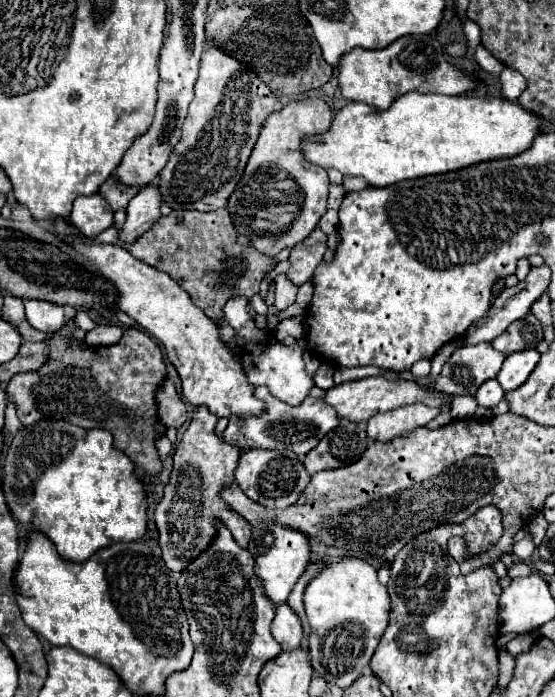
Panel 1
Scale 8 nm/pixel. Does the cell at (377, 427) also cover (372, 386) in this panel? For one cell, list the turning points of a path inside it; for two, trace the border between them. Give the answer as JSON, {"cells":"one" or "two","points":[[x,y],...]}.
{"cells":"two","points":[[366,423],[378,413],[387,413],[412,403],[425,403],[430,407],[442,409]]}

